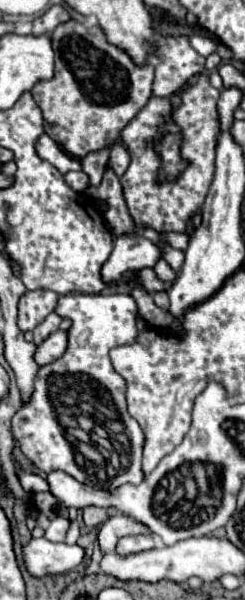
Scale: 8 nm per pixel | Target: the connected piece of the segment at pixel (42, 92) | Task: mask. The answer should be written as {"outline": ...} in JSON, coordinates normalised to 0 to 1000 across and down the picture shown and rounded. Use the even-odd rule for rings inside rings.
{"outline":[[[298,33],[241,40],[208,53],[224,87],[224,123],[208,133],[127,147],[176,187],[184,220],[306,263],[461,240],[502,210],[608,170],[624,140],[624,107],[551,107],[518,87],[461,80],[404,43],[347,47]]]}

